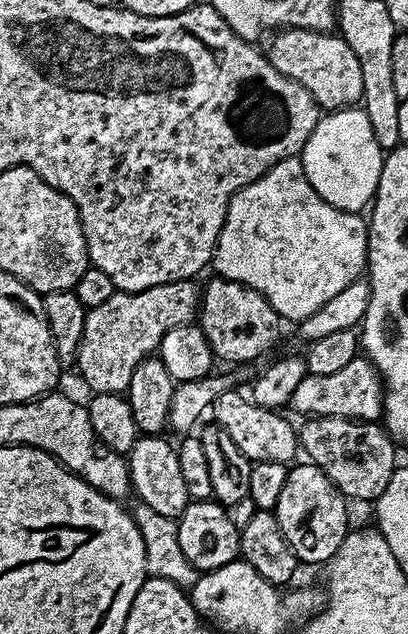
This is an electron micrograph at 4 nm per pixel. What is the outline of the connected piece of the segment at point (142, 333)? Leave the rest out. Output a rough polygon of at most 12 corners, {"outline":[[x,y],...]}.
{"outline":[[192,279],[117,291],[88,311],[74,367],[127,392],[170,329],[197,318]]}

